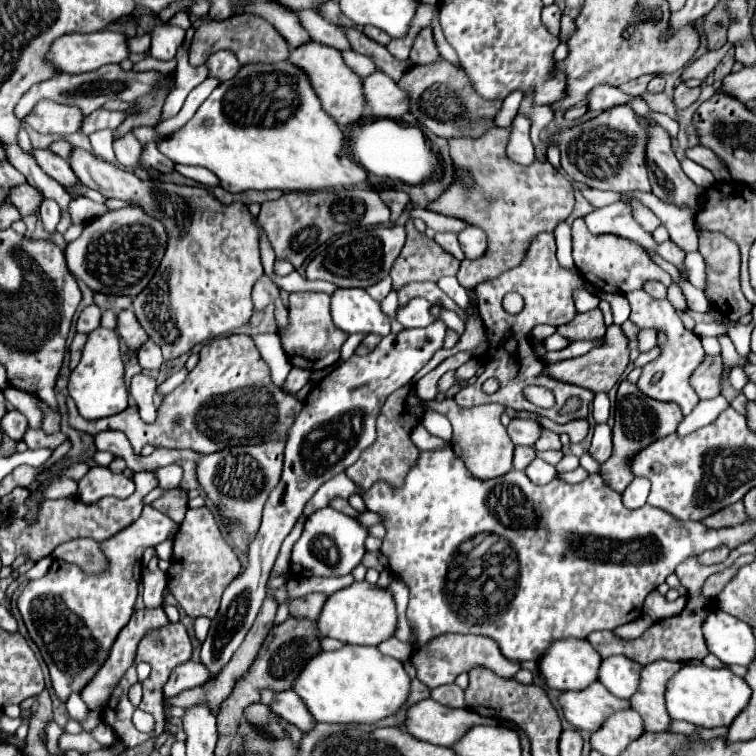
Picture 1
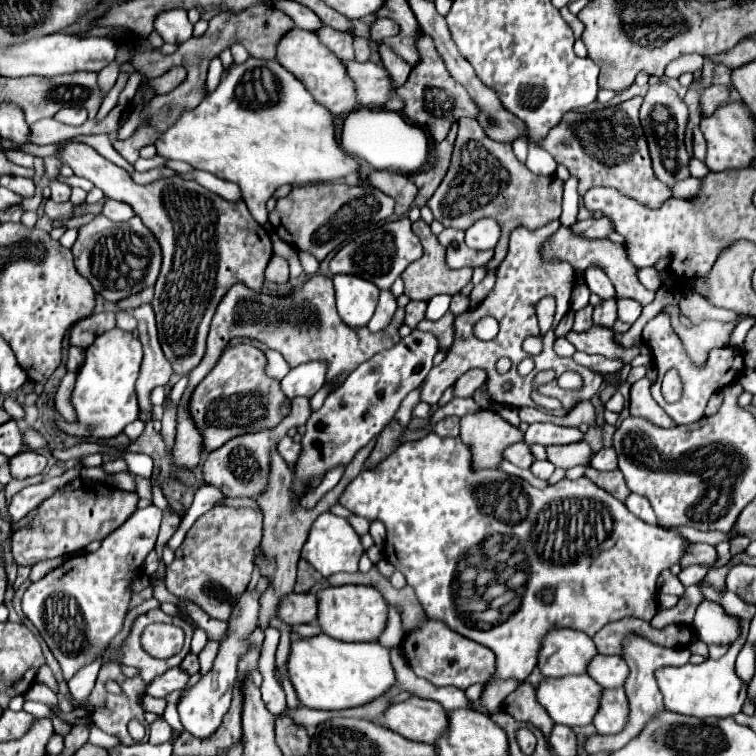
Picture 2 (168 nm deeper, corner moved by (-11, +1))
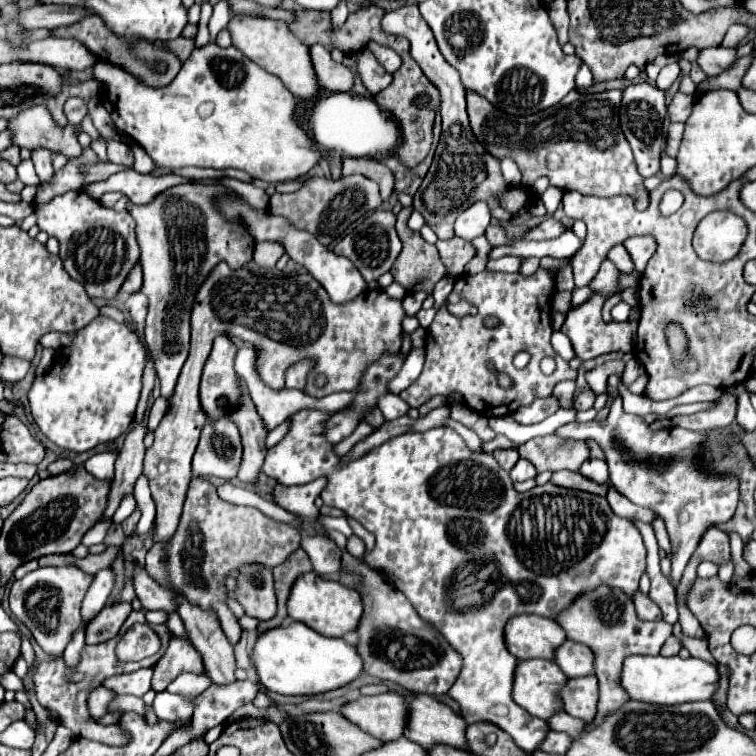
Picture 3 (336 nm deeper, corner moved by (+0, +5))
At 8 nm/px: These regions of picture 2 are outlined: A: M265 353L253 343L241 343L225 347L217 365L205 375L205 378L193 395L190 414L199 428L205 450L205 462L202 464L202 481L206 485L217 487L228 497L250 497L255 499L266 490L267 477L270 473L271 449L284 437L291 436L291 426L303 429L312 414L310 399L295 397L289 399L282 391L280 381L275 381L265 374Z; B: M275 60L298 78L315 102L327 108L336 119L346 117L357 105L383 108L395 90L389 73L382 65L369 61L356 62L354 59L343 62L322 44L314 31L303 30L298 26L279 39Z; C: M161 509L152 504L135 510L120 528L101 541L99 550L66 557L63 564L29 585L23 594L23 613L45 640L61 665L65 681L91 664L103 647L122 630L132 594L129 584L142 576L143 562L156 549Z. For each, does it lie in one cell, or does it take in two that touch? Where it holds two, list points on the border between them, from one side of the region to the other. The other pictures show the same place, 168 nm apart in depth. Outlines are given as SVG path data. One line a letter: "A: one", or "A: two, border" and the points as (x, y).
A: two, border (291, 399), (290, 410), (275, 427), (240, 433), (205, 454)
B: two, border (343, 62), (346, 73), (354, 84), (356, 102), (358, 104)
C: one

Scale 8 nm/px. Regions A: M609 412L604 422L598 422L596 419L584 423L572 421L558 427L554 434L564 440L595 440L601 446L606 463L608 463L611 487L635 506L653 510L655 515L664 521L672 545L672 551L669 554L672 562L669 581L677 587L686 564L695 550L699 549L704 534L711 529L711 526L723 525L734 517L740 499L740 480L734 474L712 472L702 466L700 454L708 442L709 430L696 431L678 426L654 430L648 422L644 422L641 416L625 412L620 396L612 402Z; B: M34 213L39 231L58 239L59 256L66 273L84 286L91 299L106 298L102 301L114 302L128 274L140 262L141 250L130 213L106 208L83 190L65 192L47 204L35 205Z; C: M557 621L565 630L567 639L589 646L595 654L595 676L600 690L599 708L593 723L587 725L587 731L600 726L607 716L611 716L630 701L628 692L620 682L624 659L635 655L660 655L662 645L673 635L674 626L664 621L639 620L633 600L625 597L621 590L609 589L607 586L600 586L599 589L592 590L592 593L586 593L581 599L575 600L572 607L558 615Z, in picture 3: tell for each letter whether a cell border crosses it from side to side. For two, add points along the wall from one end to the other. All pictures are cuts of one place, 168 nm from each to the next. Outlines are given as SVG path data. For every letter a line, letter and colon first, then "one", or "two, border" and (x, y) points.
A: one
B: one
C: one

